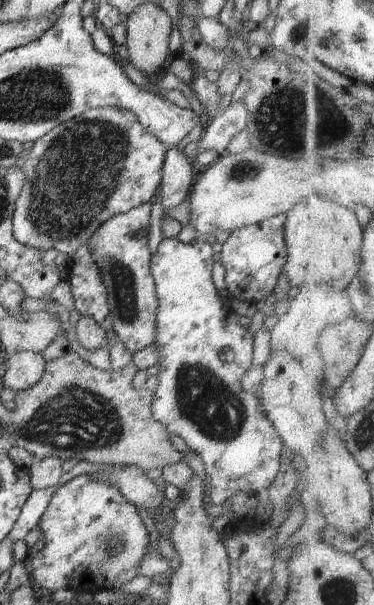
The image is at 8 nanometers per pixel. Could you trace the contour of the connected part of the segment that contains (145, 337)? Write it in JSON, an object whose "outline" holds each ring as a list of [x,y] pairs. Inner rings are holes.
{"outline":[[[145,203],[132,208],[128,215],[118,213],[106,219],[86,243],[106,287],[112,329],[132,354],[153,345],[156,339],[158,299],[150,271],[152,254],[148,249],[150,209],[152,203]]]}

